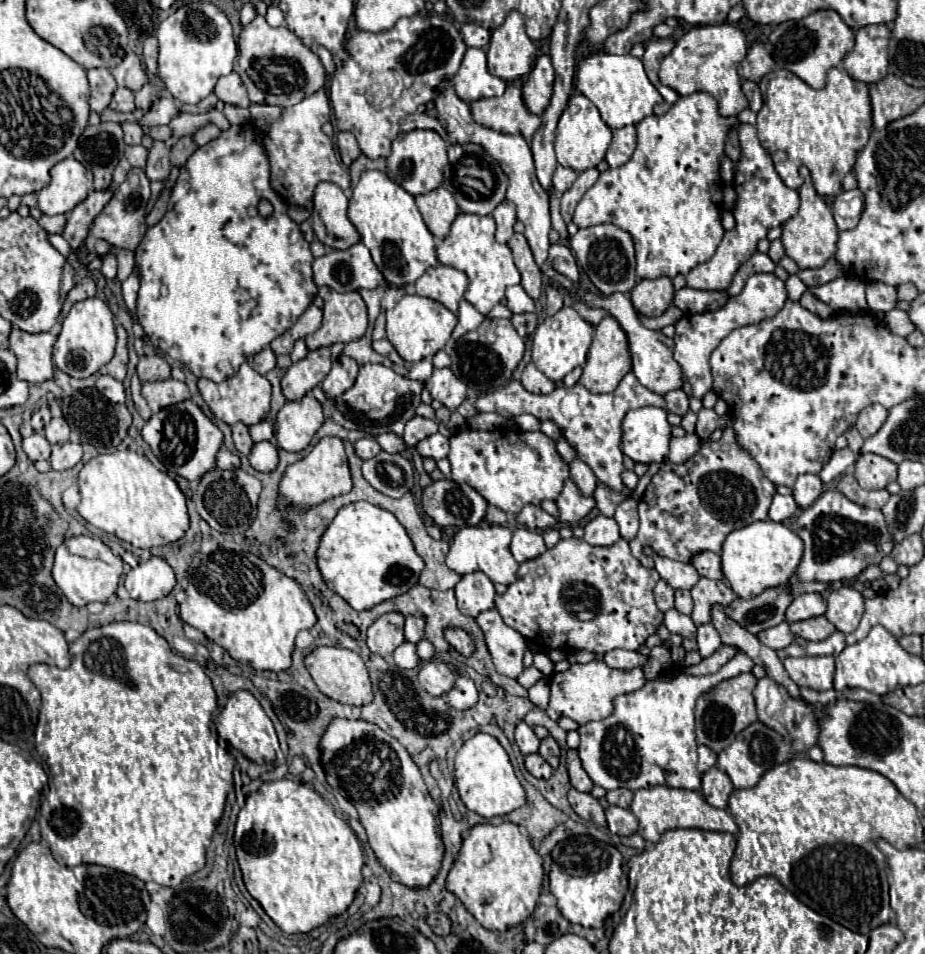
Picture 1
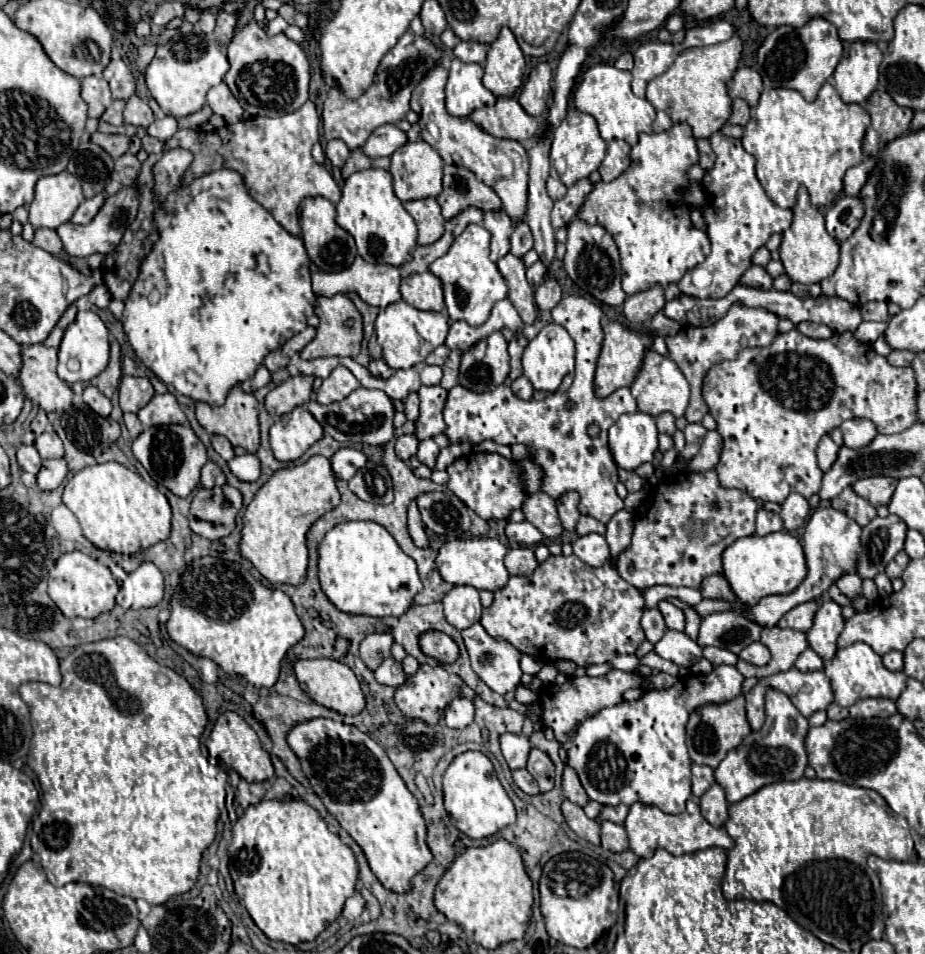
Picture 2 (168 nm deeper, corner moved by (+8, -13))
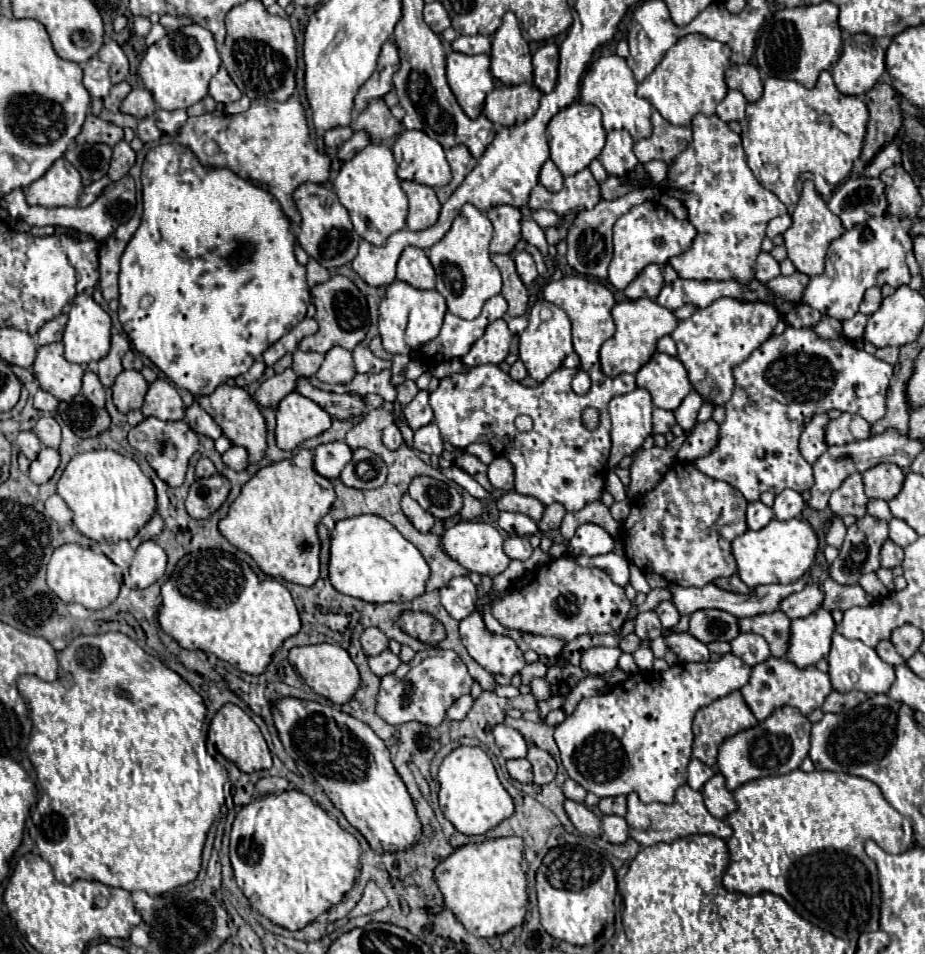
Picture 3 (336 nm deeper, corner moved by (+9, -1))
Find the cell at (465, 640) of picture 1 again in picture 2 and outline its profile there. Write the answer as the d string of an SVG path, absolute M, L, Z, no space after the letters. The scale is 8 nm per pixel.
M426 632L420 638L420 648L426 656L436 658L440 664L452 664L458 660L458 644L442 632Z

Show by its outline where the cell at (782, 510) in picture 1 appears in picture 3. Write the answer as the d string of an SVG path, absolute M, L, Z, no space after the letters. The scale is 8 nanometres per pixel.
M757 500L747 506L745 518L747 518L749 530L761 530L763 526L769 524L769 520L773 520L773 510L769 506L765 506L761 500Z

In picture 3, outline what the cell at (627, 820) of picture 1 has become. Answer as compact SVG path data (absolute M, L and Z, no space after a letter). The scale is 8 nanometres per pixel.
M605 816L603 818L603 840L611 844L623 844L629 838L629 828L625 818L621 816Z

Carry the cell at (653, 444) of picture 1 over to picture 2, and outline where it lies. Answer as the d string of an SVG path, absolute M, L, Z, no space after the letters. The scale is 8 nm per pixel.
M622 414L610 428L610 452L614 462L624 470L636 470L644 462L652 462L658 450L656 420L650 414Z

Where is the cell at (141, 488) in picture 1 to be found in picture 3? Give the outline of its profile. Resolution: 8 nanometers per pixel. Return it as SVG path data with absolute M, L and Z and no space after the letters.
M91 450L75 454L61 474L61 480L57 484L57 494L65 500L65 504L73 512L73 524L77 526L77 530L93 542L131 540L139 532L139 528L143 528L151 520L151 516L157 510L153 482L141 472L135 460L121 456L113 450Z

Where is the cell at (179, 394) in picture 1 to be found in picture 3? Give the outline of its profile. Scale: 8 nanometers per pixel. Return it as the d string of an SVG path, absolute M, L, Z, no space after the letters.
M155 380L149 386L141 412L145 416L155 416L165 422L175 422L183 418L183 400L171 382Z

